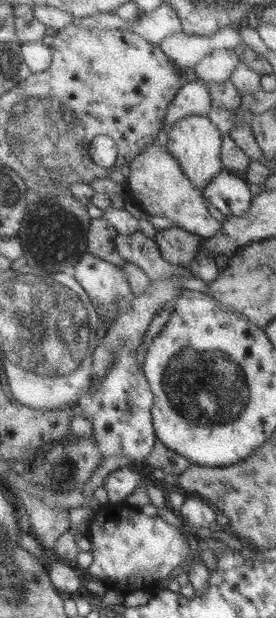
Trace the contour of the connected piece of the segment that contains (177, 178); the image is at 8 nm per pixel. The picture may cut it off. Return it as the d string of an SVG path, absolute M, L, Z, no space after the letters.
M157 137L149 146L144 146L127 165L131 172L124 184L126 196L144 212L149 215L165 216L177 222L177 227L203 239L213 238L220 231L222 223L207 210L201 190L195 189L187 175L181 171L178 160L173 158L166 146L159 145Z

